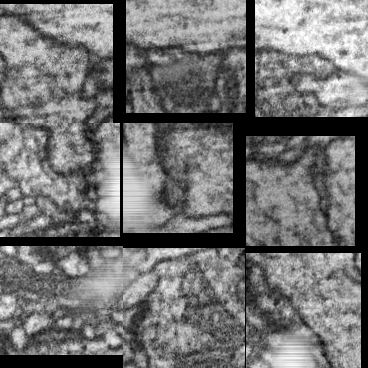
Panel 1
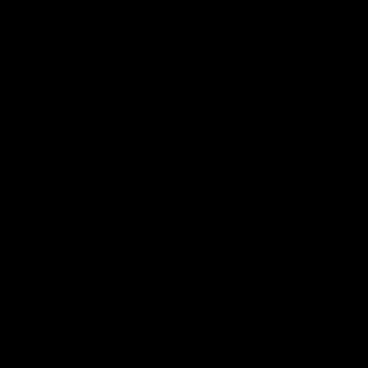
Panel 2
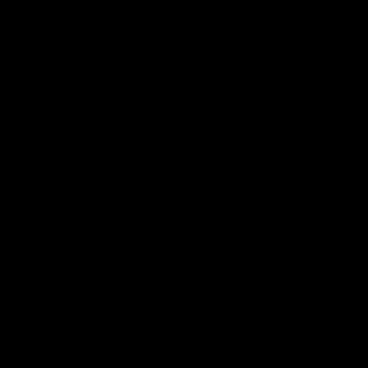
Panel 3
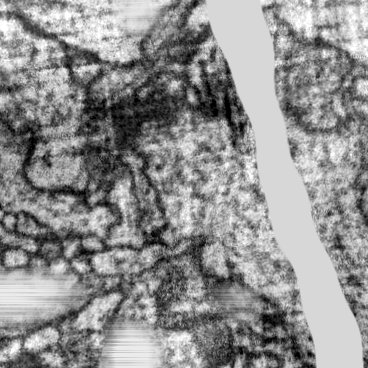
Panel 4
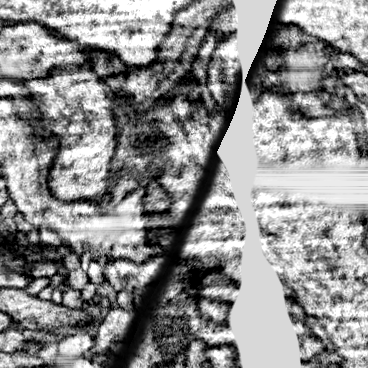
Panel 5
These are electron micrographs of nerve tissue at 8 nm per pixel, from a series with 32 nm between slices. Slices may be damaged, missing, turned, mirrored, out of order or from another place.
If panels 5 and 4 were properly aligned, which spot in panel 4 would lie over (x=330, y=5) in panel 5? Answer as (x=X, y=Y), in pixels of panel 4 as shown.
(x=353, y=16)

